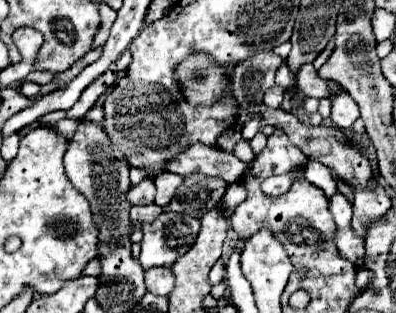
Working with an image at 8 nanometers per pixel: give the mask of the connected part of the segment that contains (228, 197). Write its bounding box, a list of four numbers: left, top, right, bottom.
[222,183,246,209]

